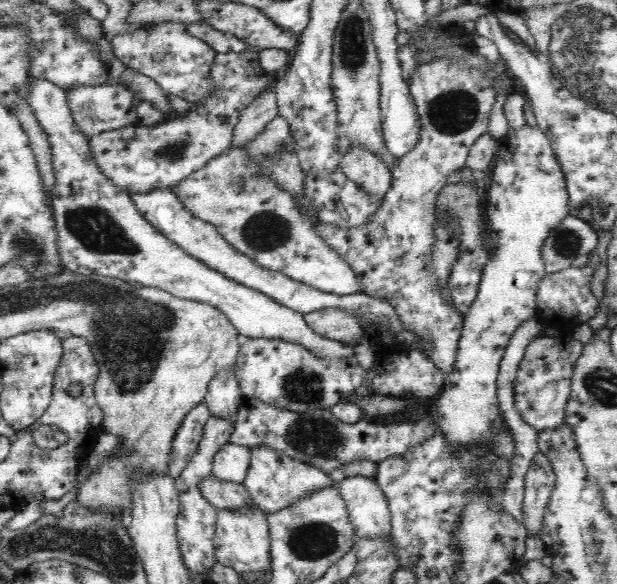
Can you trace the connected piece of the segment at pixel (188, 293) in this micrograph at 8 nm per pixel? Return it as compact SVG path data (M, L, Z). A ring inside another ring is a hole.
M32 77L30 84L26 100L46 132L52 150L56 181L51 203L58 230L56 245L64 269L80 275L115 276L122 281L163 289L176 298L206 302L230 320L238 335L295 342L328 361L348 360L355 355L352 342L344 344L316 333L300 312L210 269L152 227L140 215L128 191L116 187L98 168L90 150L90 138L80 132L72 118L68 92L47 79Z

